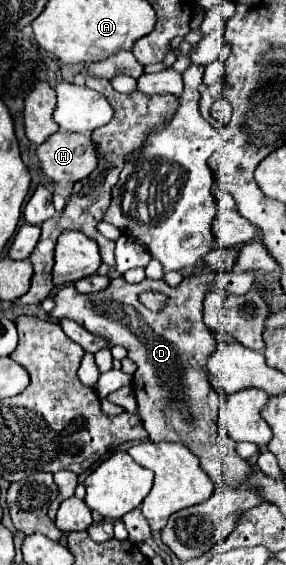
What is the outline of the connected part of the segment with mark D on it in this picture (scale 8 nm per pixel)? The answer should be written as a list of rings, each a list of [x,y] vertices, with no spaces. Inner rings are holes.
[[[198,274],[184,278],[176,288],[168,286],[164,280],[152,278],[146,278],[140,284],[128,284],[124,276],[118,276],[106,290],[96,294],[80,294],[74,284],[70,284],[56,292],[56,306],[50,316],[54,320],[72,318],[88,332],[106,338],[110,346],[124,346],[128,350],[128,358],[140,368],[140,372],[134,374],[132,390],[138,402],[138,418],[142,420],[150,442],[180,442],[194,456],[198,456],[202,470],[214,484],[242,486],[242,482],[254,474],[254,466],[250,466],[246,458],[238,456],[236,446],[218,446],[216,418],[220,394],[214,392],[212,384],[208,382],[206,370],[206,360],[216,350],[216,338],[214,332],[202,324],[202,300],[212,286],[242,296],[254,286],[254,274]],[[142,290],[166,292],[166,308],[162,312],[150,312],[136,300],[138,292]]]

